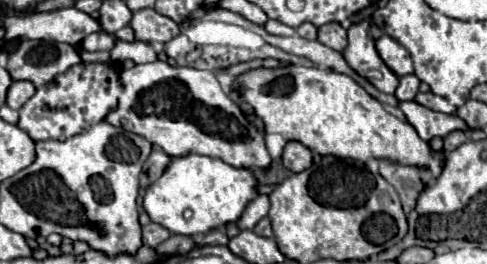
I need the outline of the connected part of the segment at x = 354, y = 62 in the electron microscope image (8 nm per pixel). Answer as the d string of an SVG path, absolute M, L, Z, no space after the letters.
M366 21L356 23L348 29L348 47L344 49L344 59L348 65L362 77L366 77L378 91L394 93L398 77L392 75L392 69L380 59L374 47L374 39L368 33Z

